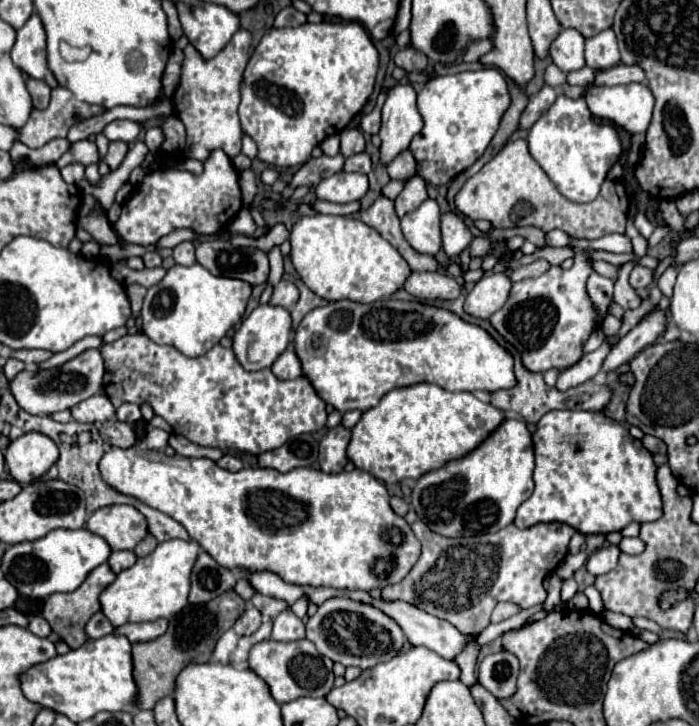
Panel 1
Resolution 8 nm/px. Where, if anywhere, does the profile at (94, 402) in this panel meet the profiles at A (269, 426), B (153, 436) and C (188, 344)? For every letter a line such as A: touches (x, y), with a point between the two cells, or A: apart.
A: touches (109, 399)
B: apart
C: apart

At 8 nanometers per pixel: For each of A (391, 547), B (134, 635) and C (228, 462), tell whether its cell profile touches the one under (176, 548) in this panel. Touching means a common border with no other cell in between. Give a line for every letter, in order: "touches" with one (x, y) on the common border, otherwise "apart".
A: touches (196, 542)
B: touches (142, 621)
C: apart

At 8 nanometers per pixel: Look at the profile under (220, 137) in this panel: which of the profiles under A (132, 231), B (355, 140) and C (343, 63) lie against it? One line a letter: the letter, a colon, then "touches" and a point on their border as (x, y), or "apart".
A: touches (218, 149)
B: apart
C: touches (240, 95)

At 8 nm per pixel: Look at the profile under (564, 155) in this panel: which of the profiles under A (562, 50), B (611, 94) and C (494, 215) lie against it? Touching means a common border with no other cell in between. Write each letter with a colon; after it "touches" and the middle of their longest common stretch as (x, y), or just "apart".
A: apart
B: touches (598, 117)
C: touches (555, 184)

